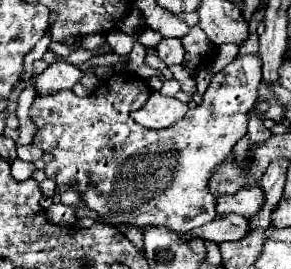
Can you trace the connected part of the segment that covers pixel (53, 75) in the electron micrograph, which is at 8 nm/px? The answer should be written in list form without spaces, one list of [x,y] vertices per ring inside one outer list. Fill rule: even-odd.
[[[59,61],[35,77],[35,91],[37,95],[53,95],[57,91],[71,89],[81,77],[83,71],[79,71],[75,65]]]

